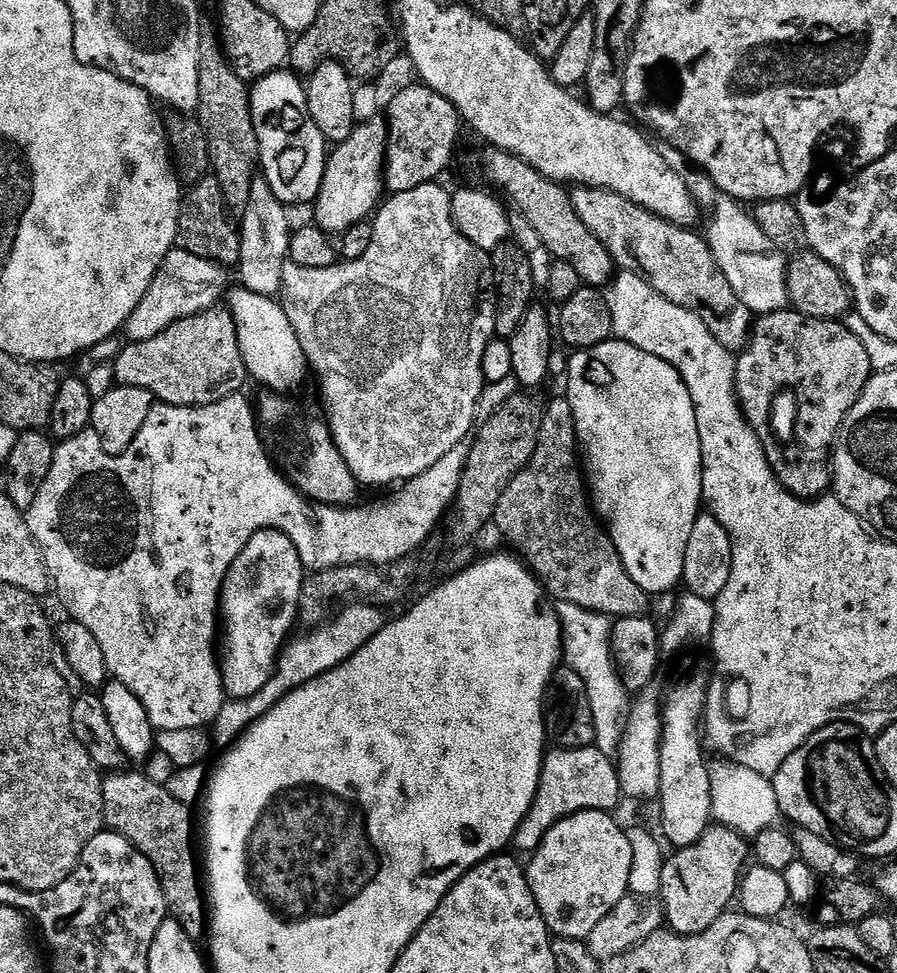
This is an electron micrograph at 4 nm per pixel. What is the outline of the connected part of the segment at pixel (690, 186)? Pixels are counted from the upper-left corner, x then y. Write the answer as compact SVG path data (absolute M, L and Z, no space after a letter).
M695 175L687 177L686 188L695 207L701 213L708 212L708 225L702 228L702 232L712 251L714 262L720 268L730 290L740 300L740 305L757 317L785 311L789 307L785 253L777 252L768 243L755 219L749 213L747 216L743 212L745 209L737 201L718 190L707 176Z

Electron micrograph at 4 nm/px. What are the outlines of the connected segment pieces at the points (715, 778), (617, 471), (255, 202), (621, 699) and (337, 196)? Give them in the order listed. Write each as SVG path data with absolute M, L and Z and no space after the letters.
M714 760L708 765L709 792L711 794L711 817L724 828L729 828L745 838L773 827L779 819L776 795L769 779L756 771L746 770L732 761Z
M609 338L596 348L581 348L571 355L566 397L572 411L578 456L590 481L595 515L602 521L632 581L649 594L668 592L684 579L686 542L702 508L700 439L686 407L684 384L662 358L654 358L654 354L646 354L625 340Z
M263 182L252 185L252 191L248 194L248 203L243 205L244 212L241 220L238 220L240 233L239 283L246 290L254 294L275 297L280 291L282 270L288 257L288 247L291 244L292 232L288 228L289 209L272 197L272 191Z
M560 604L558 610L562 629L562 660L565 665L568 663L572 667L573 674L584 683L584 692L588 695L586 708L596 731L595 747L605 754L615 753L624 735L630 696L612 659L613 621L573 604Z
M383 115L357 123L346 142L331 149L324 166L320 192L316 195L314 224L327 234L343 234L355 224L365 223L381 203L384 145L388 143L388 126Z

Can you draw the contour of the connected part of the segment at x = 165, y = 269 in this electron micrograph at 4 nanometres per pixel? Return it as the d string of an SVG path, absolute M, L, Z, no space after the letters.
M173 248L166 254L158 274L152 279L150 290L146 290L142 302L138 302L134 314L130 314L125 322L123 335L128 335L127 339L131 342L146 342L182 318L217 307L226 292L224 272L225 269L219 264L198 258L181 248Z

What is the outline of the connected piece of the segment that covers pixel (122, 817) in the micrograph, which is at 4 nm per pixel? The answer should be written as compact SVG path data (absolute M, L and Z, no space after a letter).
M128 771L111 773L101 781L105 827L125 837L151 863L156 877L160 880L167 911L180 921L185 934L199 938L203 932L204 935L206 932L206 902L202 897L201 881L200 884L196 881L198 862L197 859L195 862L192 856L192 818L189 812L191 809L169 794L165 786L148 780L142 772L134 774Z

